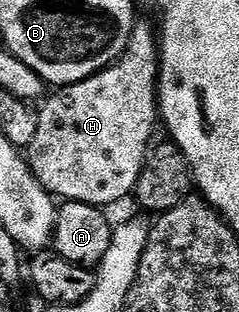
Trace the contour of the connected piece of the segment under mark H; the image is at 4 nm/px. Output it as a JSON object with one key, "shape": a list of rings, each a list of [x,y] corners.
{"shape":[[[136,21],[131,33],[131,42],[127,46],[127,53],[119,61],[112,62],[110,66],[106,66],[105,69],[100,70],[99,73],[93,75],[91,78],[75,82],[72,86],[56,89],[54,91],[55,95],[51,99],[48,97],[38,107],[39,123],[37,124],[37,136],[33,136],[28,149],[31,151],[26,151],[25,157],[31,163],[31,171],[35,173],[35,179],[56,199],[68,202],[84,202],[90,206],[108,208],[107,206],[113,205],[114,202],[119,202],[122,198],[130,199],[134,195],[135,185],[143,174],[143,168],[147,164],[149,151],[153,146],[151,137],[155,134],[155,122],[157,126],[157,115],[159,114],[159,39],[160,35],[157,33],[156,23],[154,26],[151,22]]]}

